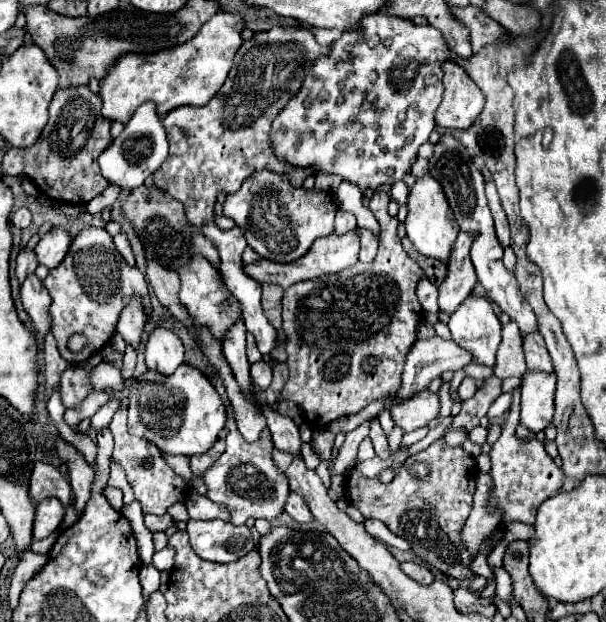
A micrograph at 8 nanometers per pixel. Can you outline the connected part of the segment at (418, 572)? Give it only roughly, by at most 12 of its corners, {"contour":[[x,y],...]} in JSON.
{"contour":[[403,562],[401,570],[419,584],[431,584],[435,576],[427,566]]}

